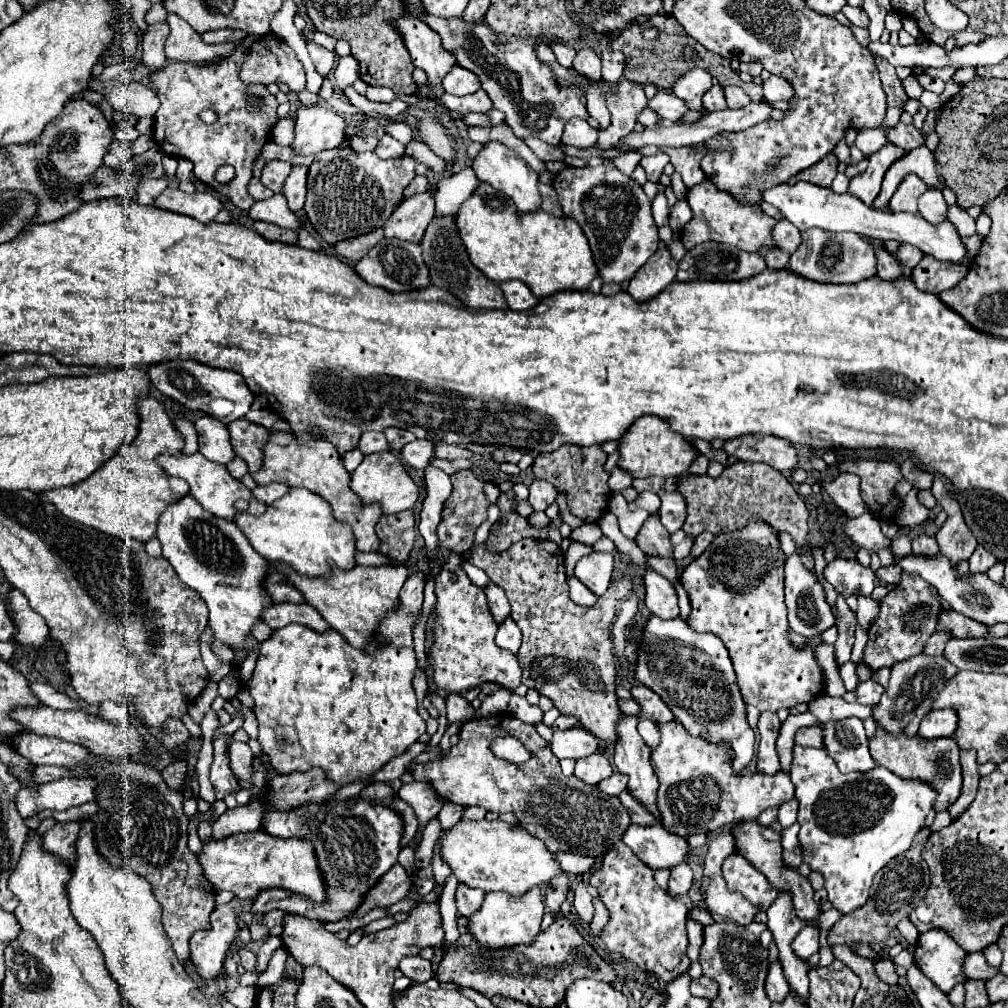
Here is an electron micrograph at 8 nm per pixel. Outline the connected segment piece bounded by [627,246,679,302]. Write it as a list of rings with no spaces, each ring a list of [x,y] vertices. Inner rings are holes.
[[[659,248],[631,278],[627,292],[639,302],[655,298],[675,280],[677,266],[679,262],[671,256],[669,248]]]

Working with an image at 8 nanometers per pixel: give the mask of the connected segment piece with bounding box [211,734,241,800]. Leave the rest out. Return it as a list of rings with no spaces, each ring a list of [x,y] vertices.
[[[223,734],[213,744],[215,746],[215,758],[213,758],[213,764],[211,764],[211,784],[213,784],[215,796],[219,800],[223,800],[227,794],[235,794],[235,792],[241,790],[237,778],[233,776],[233,772],[229,768],[227,742],[229,742],[229,736]]]

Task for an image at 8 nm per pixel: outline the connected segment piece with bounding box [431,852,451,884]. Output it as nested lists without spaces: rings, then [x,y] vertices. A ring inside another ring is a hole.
[[[433,852],[433,862],[431,862],[433,870],[435,870],[435,882],[437,884],[445,884],[445,880],[449,878],[451,870],[449,866],[445,866],[445,862],[441,862],[441,858],[437,858],[437,852]]]

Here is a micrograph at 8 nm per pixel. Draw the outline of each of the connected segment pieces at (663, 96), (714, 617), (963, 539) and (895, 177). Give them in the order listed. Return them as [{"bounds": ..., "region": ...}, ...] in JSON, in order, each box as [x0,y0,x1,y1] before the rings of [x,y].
[{"bounds":[647,90,689,122],"region":[[[659,90],[655,94],[655,98],[649,100],[647,106],[653,108],[659,116],[663,116],[665,120],[671,120],[671,122],[679,122],[689,112],[685,102],[681,102],[681,98],[677,98],[669,90]]]},{"bounds":[681,518,825,712],"region":[[[753,518],[753,522],[749,522],[749,526],[741,528],[741,530],[735,530],[733,534],[719,534],[715,536],[715,540],[711,542],[711,546],[699,556],[695,558],[681,574],[681,584],[683,588],[687,590],[689,598],[691,598],[691,616],[687,618],[687,624],[695,630],[695,632],[709,632],[709,634],[715,634],[717,638],[721,638],[729,650],[729,656],[733,660],[733,666],[735,666],[735,674],[737,674],[737,684],[739,684],[739,690],[743,694],[743,700],[751,706],[755,706],[759,712],[777,712],[781,708],[793,708],[797,704],[809,704],[813,702],[817,696],[821,696],[823,692],[823,686],[825,686],[825,674],[823,674],[823,668],[819,666],[817,658],[815,658],[815,646],[823,644],[823,636],[821,638],[807,638],[807,644],[803,648],[795,648],[791,644],[791,640],[787,638],[789,634],[789,622],[787,622],[787,606],[785,606],[785,586],[783,586],[783,570],[785,570],[785,554],[781,550],[781,542],[779,542],[779,536],[773,534],[773,528],[767,524],[767,522],[761,522],[757,518]]]},{"bounds":[931,484,977,564],"region":[[[933,484],[931,492],[937,498],[937,502],[941,504],[941,508],[947,512],[945,524],[935,534],[941,554],[945,554],[953,564],[957,564],[959,560],[967,560],[973,554],[973,550],[977,548],[977,540],[973,538],[973,532],[965,524],[959,502],[955,498],[951,498],[947,494],[945,486],[941,486],[941,484],[939,486]]]},{"bounds":[873,146,943,210],"region":[[[919,146],[917,150],[905,152],[905,156],[901,156],[897,162],[893,162],[893,166],[887,170],[881,192],[873,202],[873,206],[877,210],[887,208],[889,198],[895,194],[897,186],[903,182],[903,178],[907,174],[917,174],[929,188],[939,188],[939,184],[943,184],[941,176],[937,174],[937,164],[935,164],[933,152],[927,146]]]}]

